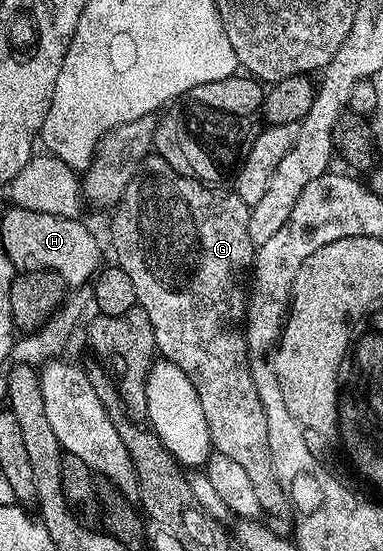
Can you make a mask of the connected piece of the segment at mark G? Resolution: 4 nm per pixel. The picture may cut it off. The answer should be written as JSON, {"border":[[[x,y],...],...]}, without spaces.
{"border":[[[152,156],[149,161],[151,170],[148,173],[146,171],[140,172],[131,180],[125,195],[120,199],[117,208],[114,210],[114,213],[116,212],[115,222],[111,225],[111,241],[115,244],[116,258],[114,257],[114,260],[119,268],[125,271],[125,275],[129,275],[129,280],[133,283],[137,305],[144,309],[149,317],[149,322],[152,323],[155,329],[155,344],[158,352],[166,360],[173,362],[177,367],[181,367],[181,371],[185,371],[189,383],[193,383],[193,387],[197,387],[197,395],[201,399],[201,408],[205,411],[205,423],[209,423],[209,435],[211,436],[214,452],[233,459],[233,463],[237,463],[242,470],[247,472],[249,479],[253,482],[253,492],[257,495],[259,508],[264,514],[268,513],[271,517],[290,518],[293,513],[293,506],[287,500],[287,493],[277,479],[275,464],[269,455],[269,427],[265,427],[265,407],[261,403],[261,395],[257,395],[253,375],[249,371],[247,344],[243,334],[243,322],[247,316],[249,274],[255,264],[255,250],[257,248],[249,235],[251,206],[245,204],[234,192],[228,191],[228,193],[219,194],[219,191],[208,187],[194,176],[188,175],[186,172],[183,172],[184,174],[178,173],[173,166],[167,165],[165,158],[154,157]]]}

